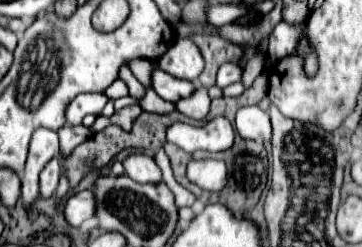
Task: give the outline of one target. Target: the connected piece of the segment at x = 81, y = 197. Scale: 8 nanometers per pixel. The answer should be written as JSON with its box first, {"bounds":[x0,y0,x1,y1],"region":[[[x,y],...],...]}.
{"bounds":[64,191,96,227],"region":[[[80,191],[72,197],[68,197],[66,205],[64,205],[64,215],[66,221],[74,227],[80,227],[84,221],[94,217],[94,209],[96,209],[96,197],[92,191]]]}

